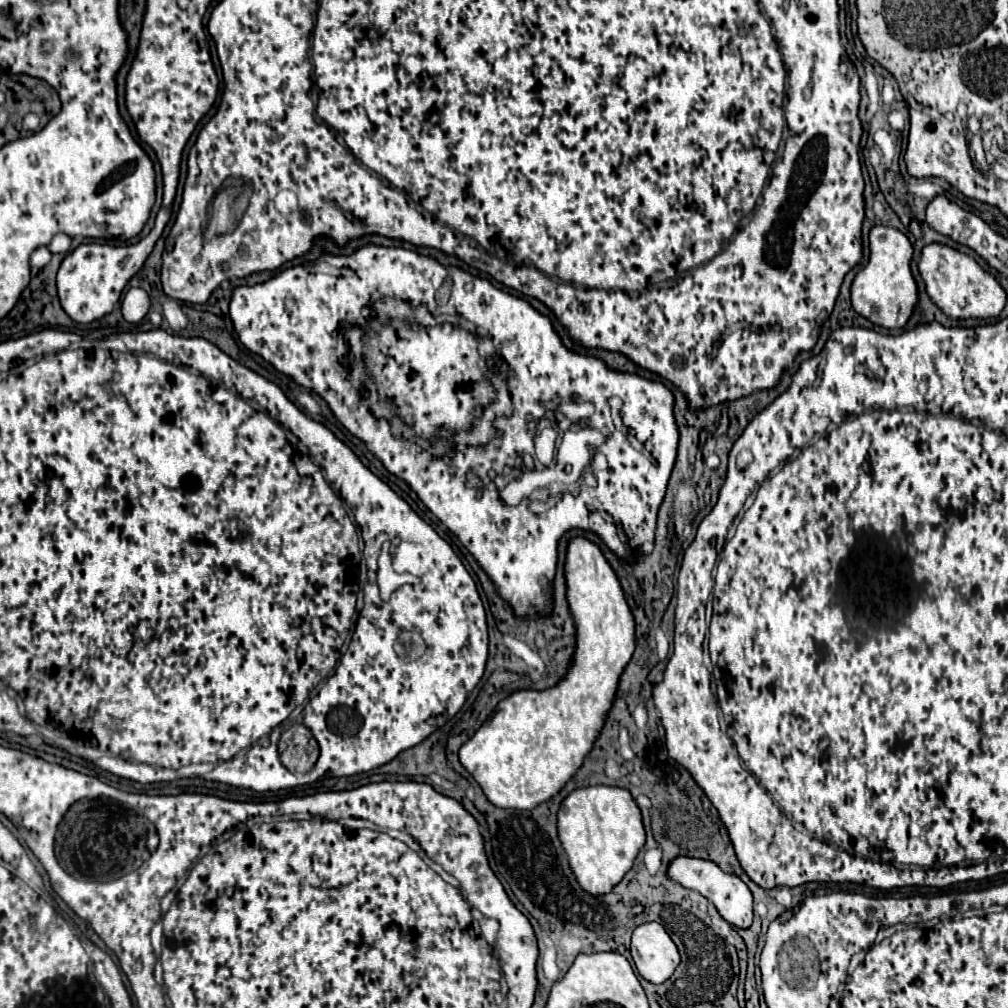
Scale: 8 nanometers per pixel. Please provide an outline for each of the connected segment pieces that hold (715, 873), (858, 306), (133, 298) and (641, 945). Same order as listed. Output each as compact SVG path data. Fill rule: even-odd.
M683 856L673 858L669 862L667 876L671 880L679 882L685 888L699 890L709 902L713 902L717 906L719 914L729 924L733 924L737 928L749 928L751 926L751 920L753 920L753 908L751 908L753 896L751 896L751 890L747 888L747 884L739 876L723 872L719 866L715 866L715 862L707 862L707 860L701 860L701 858L683 858Z
M873 226L869 234L869 264L859 270L851 286L851 304L857 314L873 322L881 328L903 328L911 318L919 290L917 282L911 272L911 258L913 258L913 244L909 238L891 226Z
M131 288L121 302L123 318L129 323L140 323L143 316L149 312L149 296L143 288Z
M647 922L635 928L631 956L639 974L653 984L663 984L681 962L675 942L659 922Z

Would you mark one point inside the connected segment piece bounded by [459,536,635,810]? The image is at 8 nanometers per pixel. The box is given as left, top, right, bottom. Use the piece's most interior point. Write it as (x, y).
(535, 741)

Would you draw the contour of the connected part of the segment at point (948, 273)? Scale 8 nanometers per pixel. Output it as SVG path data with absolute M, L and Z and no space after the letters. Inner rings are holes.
M927 244L921 252L919 272L925 280L927 294L931 300L951 318L993 318L1005 308L1007 294L1001 284L985 272L975 258L945 246L945 244Z

